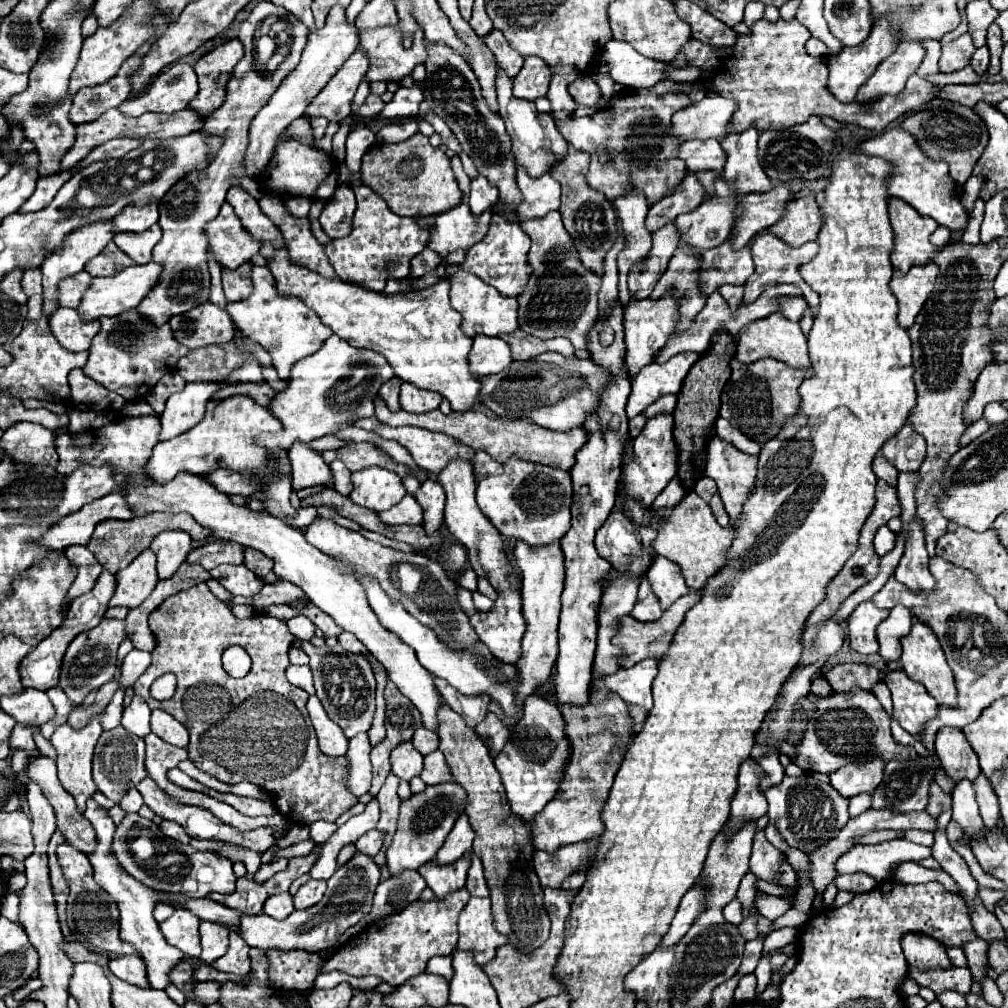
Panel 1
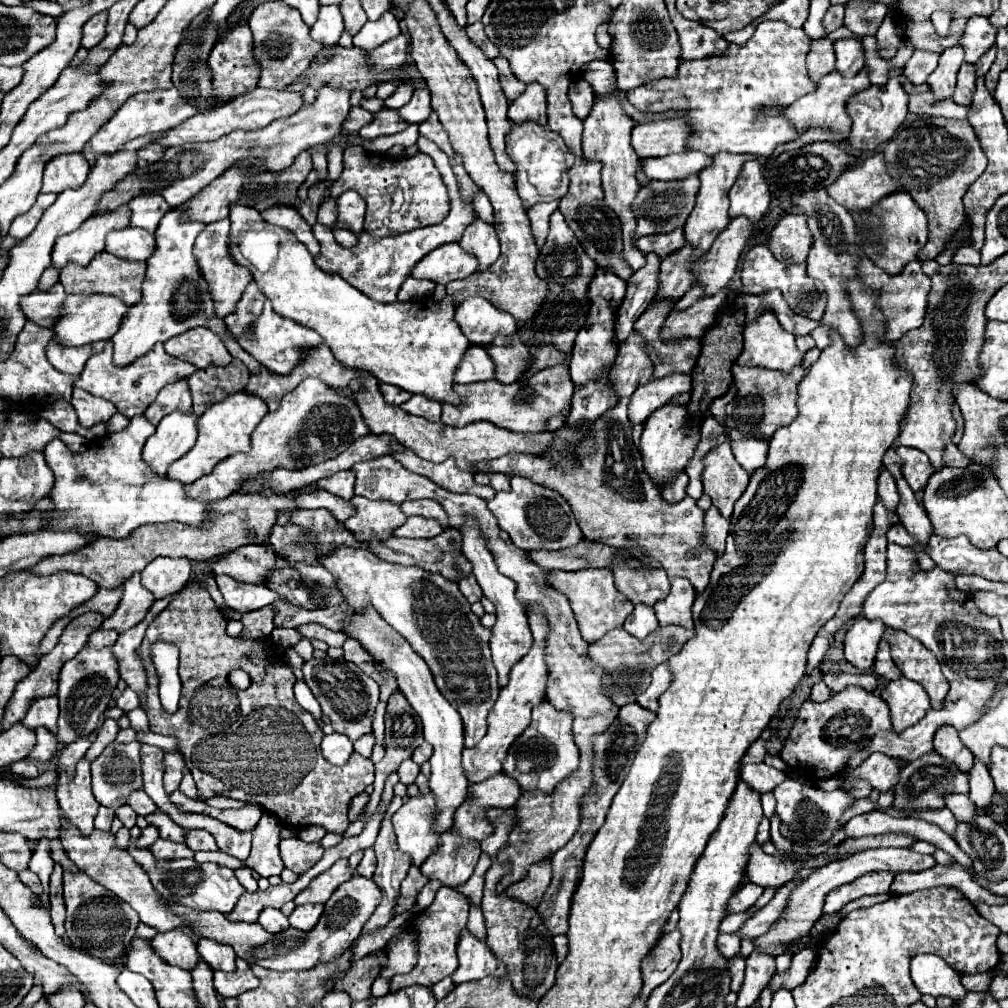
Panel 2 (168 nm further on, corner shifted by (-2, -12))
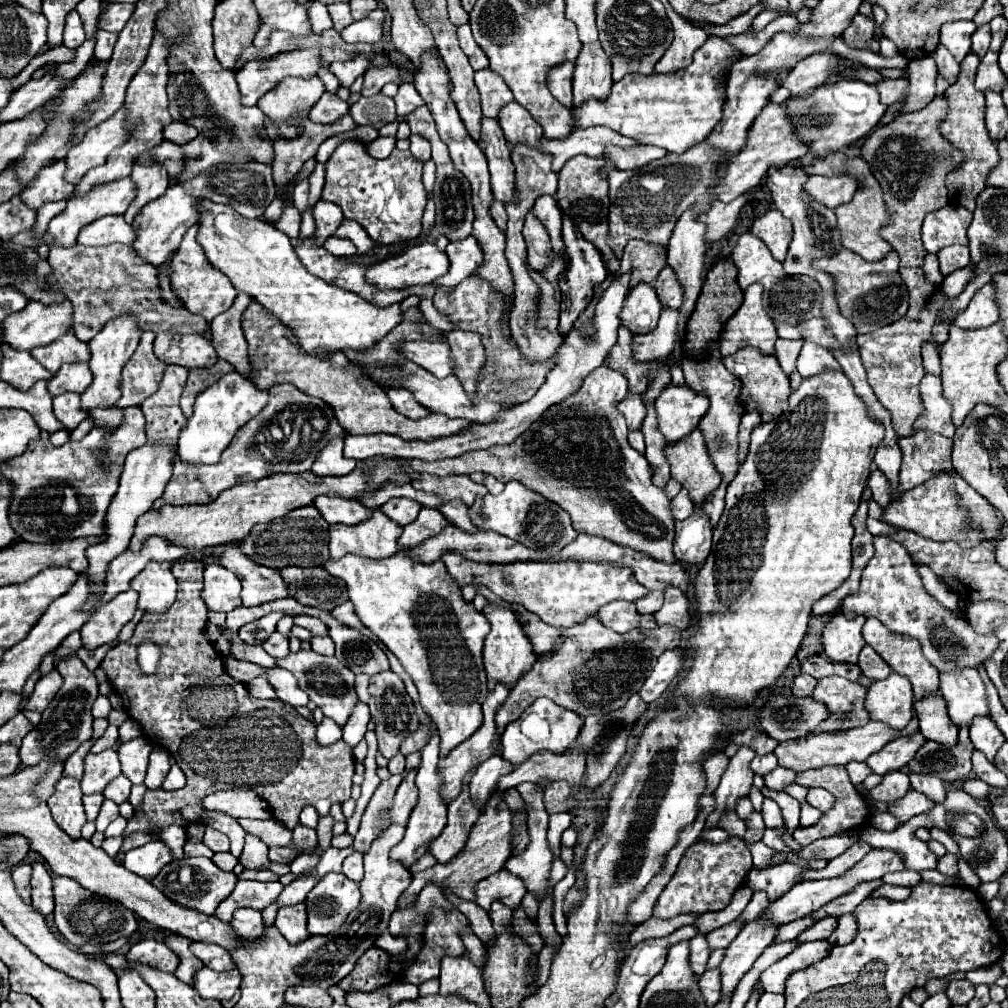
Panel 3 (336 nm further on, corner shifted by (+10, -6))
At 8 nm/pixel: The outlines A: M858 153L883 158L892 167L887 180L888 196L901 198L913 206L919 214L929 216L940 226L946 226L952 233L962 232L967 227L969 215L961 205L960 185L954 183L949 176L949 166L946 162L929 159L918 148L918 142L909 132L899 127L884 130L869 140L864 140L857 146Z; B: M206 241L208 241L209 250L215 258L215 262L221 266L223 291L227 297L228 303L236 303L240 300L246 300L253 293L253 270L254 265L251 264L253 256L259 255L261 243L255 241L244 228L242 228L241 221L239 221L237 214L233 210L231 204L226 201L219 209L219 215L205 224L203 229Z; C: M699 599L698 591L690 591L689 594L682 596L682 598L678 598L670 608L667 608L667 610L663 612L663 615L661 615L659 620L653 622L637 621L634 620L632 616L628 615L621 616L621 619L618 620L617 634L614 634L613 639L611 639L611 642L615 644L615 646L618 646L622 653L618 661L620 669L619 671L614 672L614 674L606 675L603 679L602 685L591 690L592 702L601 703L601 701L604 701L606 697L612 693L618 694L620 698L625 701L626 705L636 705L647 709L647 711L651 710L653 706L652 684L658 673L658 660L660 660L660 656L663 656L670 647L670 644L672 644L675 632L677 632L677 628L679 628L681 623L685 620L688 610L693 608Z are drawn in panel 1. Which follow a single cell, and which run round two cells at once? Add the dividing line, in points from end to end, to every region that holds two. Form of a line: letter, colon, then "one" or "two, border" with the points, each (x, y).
A: one
B: two, border (250, 262), (245, 262), (231, 270), (223, 270)
C: two, border (657, 660), (654, 657), (647, 657), (630, 667), (620, 669)

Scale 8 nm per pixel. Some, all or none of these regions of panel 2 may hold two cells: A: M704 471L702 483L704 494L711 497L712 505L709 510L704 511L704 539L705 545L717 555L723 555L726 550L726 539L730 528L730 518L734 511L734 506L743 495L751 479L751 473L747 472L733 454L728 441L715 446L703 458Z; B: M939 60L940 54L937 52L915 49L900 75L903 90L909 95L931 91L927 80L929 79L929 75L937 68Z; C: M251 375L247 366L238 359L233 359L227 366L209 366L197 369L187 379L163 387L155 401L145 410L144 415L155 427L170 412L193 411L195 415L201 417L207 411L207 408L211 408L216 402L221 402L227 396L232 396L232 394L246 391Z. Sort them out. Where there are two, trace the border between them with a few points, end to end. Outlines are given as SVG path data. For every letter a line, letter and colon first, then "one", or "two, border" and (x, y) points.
A: two, border (711, 505), (721, 515), (729, 519)
B: two, border (902, 75), (914, 84), (926, 82)
C: two, border (187, 379), (190, 395), (192, 410)

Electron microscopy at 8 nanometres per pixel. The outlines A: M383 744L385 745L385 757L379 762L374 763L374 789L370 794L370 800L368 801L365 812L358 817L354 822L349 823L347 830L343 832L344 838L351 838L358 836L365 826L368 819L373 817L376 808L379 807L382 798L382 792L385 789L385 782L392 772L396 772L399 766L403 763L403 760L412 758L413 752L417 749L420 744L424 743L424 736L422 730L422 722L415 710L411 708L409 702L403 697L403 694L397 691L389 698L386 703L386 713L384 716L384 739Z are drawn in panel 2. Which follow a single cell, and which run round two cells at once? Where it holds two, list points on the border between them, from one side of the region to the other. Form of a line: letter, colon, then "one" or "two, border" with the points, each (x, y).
A: one

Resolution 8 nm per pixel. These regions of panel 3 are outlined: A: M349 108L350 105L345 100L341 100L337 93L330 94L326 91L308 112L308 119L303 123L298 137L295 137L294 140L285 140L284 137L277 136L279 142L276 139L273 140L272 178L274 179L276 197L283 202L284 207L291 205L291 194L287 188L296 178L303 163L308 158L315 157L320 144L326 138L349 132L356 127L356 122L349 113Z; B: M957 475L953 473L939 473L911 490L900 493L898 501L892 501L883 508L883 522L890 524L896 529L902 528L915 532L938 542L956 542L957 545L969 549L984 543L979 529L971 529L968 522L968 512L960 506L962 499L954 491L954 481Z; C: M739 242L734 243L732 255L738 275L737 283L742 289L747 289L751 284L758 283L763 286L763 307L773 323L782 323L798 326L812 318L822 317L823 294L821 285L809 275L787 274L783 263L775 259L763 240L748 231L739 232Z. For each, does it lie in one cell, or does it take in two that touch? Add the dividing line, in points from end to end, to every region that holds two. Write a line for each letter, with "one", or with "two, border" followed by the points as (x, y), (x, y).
A: two, border (348, 113), (345, 113), (338, 120), (331, 123), (318, 123), (307, 119)
B: one
C: one

